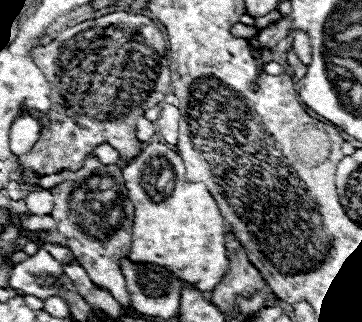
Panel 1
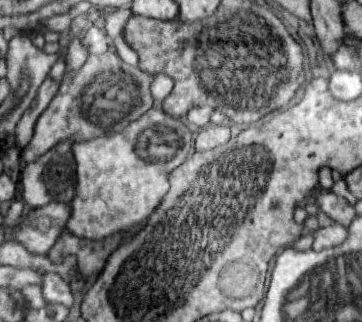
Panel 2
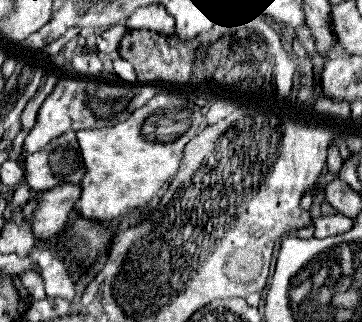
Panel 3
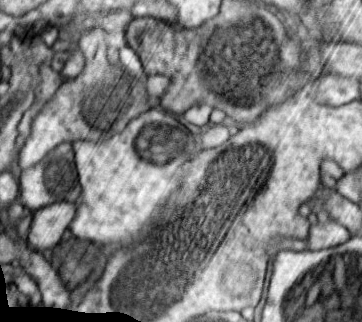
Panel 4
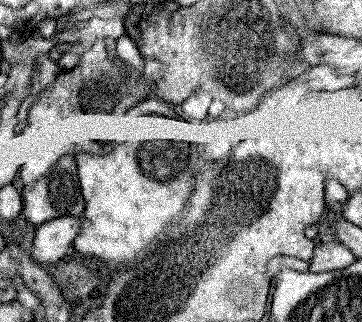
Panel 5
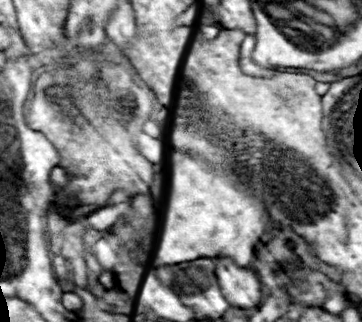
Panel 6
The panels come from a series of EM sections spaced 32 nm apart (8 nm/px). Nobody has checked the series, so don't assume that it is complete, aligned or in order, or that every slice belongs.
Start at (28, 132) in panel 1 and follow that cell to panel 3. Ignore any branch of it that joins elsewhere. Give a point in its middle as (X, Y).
(154, 18)

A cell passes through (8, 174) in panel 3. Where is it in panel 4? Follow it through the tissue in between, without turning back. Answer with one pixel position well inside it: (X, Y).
(6, 188)

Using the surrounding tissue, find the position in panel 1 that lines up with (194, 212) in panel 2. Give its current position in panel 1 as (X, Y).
(233, 165)

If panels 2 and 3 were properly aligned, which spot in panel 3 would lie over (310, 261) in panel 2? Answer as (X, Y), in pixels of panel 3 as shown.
(315, 248)

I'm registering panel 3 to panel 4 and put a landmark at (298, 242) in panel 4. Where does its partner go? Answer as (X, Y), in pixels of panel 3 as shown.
(302, 230)

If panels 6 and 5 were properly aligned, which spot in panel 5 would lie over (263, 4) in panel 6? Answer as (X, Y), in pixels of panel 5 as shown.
(337, 282)

